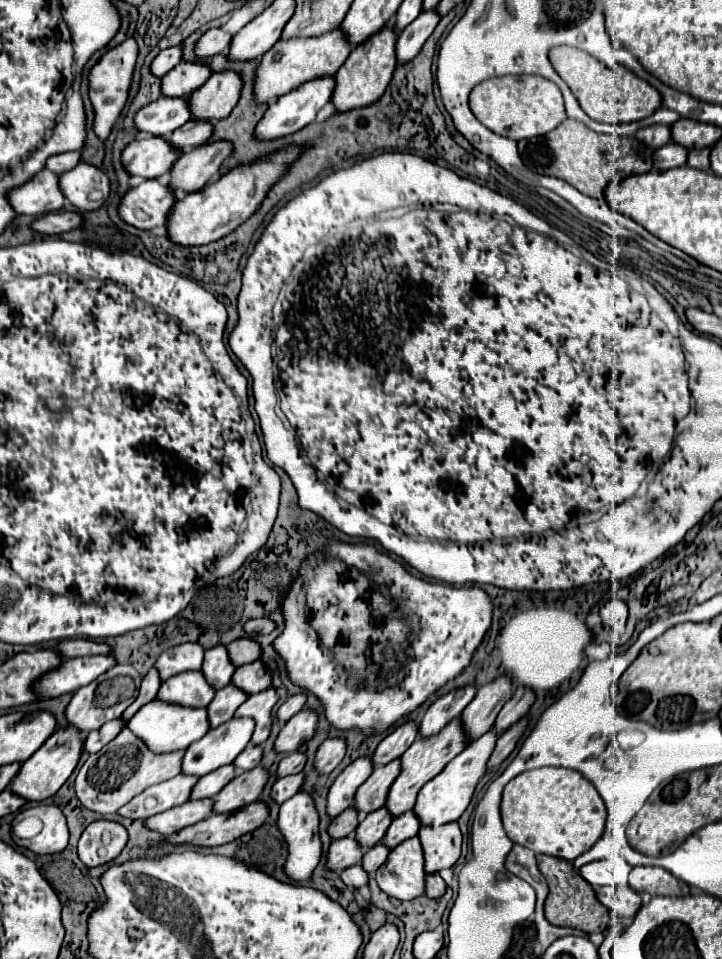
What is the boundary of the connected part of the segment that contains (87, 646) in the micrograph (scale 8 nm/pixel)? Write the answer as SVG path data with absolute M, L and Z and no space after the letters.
M70 639L70 641L62 641L58 651L60 651L64 657L72 659L72 657L86 657L86 655L112 653L112 647L106 645L106 643L90 641L90 639Z

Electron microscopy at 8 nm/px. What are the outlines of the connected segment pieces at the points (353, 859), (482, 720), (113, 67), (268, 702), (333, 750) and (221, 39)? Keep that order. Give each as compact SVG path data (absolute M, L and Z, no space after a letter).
M356 833L342 839L334 839L328 851L328 869L342 871L350 865L358 865L362 861L362 855L364 849L358 845Z
M500 675L478 689L476 697L468 703L468 707L460 715L470 735L470 741L486 733L494 725L500 709L512 697L512 691L514 691L514 683L508 675Z
M126 39L122 45L110 49L90 71L90 99L94 105L94 131L98 133L100 139L108 139L116 119L122 115L126 103L128 103L128 93L134 81L134 67L138 59L138 43L136 39Z
M266 689L262 693L250 695L236 711L236 717L252 717L256 721L252 743L264 743L272 729L272 707L278 701L276 689Z
M334 737L334 739L326 739L316 753L316 769L320 773L330 773L346 755L346 739L344 737Z
M208 29L196 45L196 55L200 59L206 59L216 53L226 53L230 43L232 43L232 35L226 33L224 29Z

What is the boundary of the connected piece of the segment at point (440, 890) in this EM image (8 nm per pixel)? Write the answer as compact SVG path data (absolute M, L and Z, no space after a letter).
M428 873L426 877L426 895L428 897L440 897L446 891L446 883L440 877L440 873Z

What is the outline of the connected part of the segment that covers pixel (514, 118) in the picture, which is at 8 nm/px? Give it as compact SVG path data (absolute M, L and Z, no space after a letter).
M506 75L484 81L470 93L470 109L488 129L514 141L546 135L566 119L564 97L558 85L538 75Z

